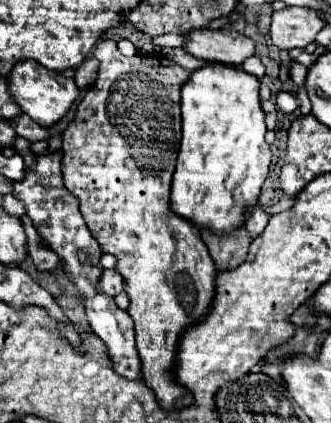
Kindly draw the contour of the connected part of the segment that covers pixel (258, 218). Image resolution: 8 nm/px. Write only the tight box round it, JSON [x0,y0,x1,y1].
[246,206,268,240]

